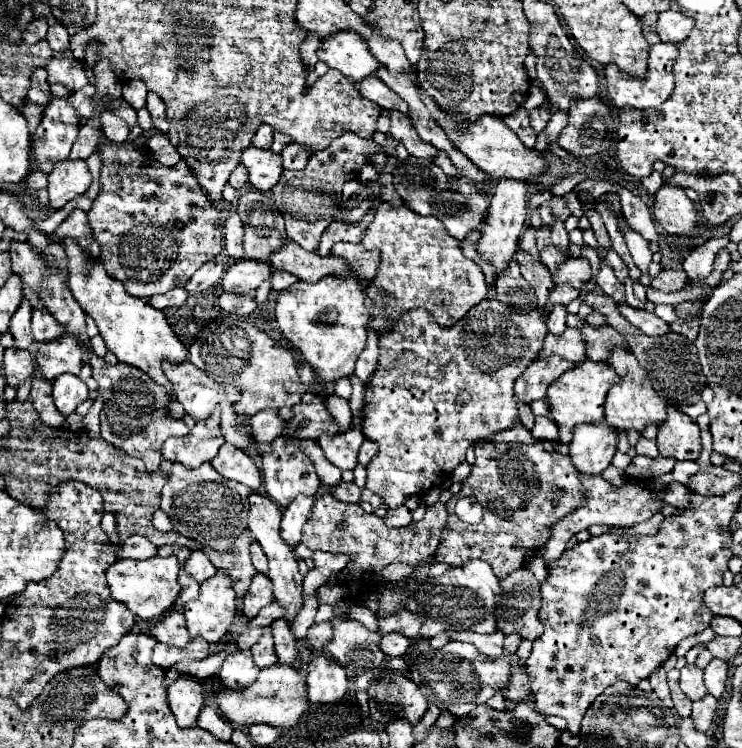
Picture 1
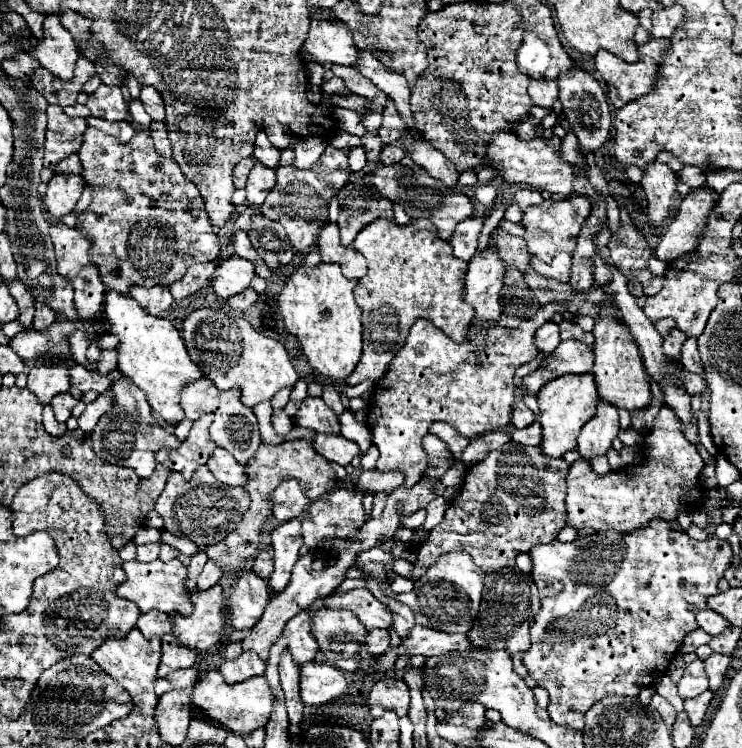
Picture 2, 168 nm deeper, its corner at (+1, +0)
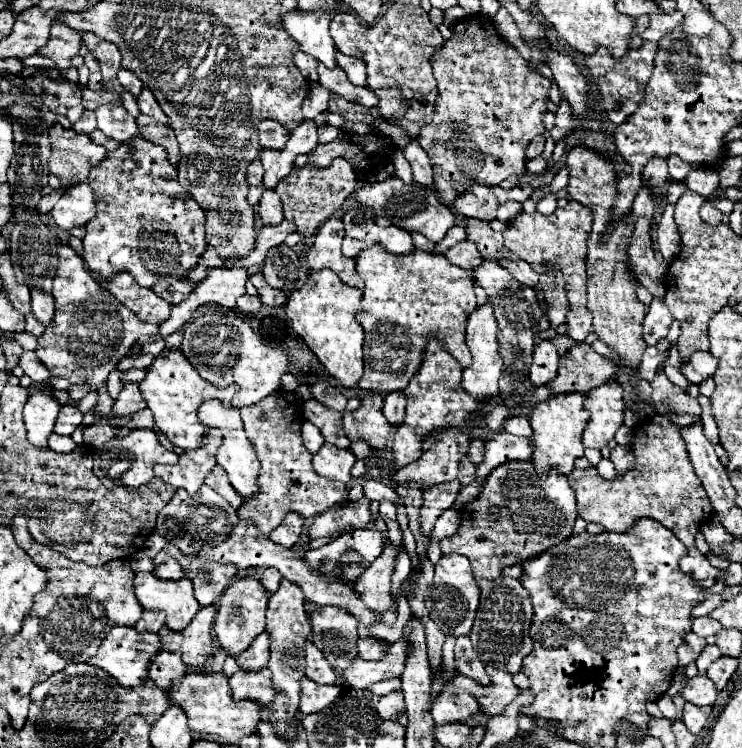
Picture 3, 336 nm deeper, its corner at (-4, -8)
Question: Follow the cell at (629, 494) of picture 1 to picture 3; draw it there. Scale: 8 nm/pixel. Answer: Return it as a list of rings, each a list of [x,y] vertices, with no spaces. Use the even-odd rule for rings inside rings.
[[[656,414],[650,422],[640,422],[634,428],[632,452],[636,458],[634,468],[626,474],[618,474],[614,480],[604,480],[594,466],[586,470],[572,470],[568,480],[576,492],[578,516],[586,522],[600,524],[608,532],[626,532],[636,520],[652,518],[672,530],[676,538],[688,546],[688,555],[680,560],[683,572],[696,580],[724,577],[725,572],[711,566],[695,547],[695,534],[702,522],[712,516],[712,504],[692,468],[686,444],[676,430],[676,424],[660,414]]]

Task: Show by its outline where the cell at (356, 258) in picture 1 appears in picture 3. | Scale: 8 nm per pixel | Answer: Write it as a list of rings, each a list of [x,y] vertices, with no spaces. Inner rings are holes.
[[[332,218],[324,222],[324,226],[316,234],[316,240],[308,252],[308,264],[312,270],[330,268],[340,276],[340,280],[348,282],[350,286],[362,288],[364,280],[356,272],[354,258],[346,258],[340,252],[342,238],[344,238],[344,224],[340,218]]]

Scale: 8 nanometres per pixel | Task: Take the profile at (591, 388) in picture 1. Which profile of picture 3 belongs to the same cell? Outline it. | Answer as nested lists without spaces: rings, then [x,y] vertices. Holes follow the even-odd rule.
[[[570,392],[570,394],[560,394],[552,396],[546,402],[540,402],[532,414],[530,414],[530,424],[532,424],[532,442],[534,442],[534,454],[532,462],[536,472],[542,476],[550,470],[558,470],[562,474],[570,474],[574,470],[574,460],[584,456],[584,444],[582,444],[582,432],[586,424],[590,422],[590,412],[584,408],[586,394],[580,392]]]

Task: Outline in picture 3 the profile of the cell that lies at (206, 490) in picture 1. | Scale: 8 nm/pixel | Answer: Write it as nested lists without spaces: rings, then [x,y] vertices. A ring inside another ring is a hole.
[[[206,484],[198,490],[198,502],[192,500],[192,496],[184,490],[176,490],[172,500],[160,510],[156,524],[160,524],[160,534],[166,536],[174,546],[182,550],[186,556],[198,554],[206,544],[216,546],[218,542],[224,542],[232,528],[238,524],[238,514],[236,508],[228,508],[228,502],[212,492]]]

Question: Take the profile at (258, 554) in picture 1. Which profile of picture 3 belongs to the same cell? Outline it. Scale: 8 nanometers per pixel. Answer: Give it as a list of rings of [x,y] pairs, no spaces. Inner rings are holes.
[[[268,568],[264,578],[260,580],[262,586],[268,590],[268,592],[274,592],[278,588],[278,580],[280,580],[280,572],[276,572],[276,568]]]

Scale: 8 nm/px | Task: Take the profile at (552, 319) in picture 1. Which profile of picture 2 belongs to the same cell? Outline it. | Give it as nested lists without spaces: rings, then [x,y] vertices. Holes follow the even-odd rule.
[[[545,322],[537,332],[535,332],[535,348],[539,348],[539,354],[549,356],[557,344],[559,344],[559,326],[553,322]]]

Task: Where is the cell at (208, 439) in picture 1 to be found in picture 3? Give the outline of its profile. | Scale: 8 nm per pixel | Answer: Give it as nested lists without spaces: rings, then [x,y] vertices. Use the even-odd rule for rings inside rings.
[[[210,428],[208,434],[202,438],[202,446],[194,450],[186,450],[180,456],[176,466],[156,464],[154,472],[158,478],[168,482],[174,488],[184,488],[188,494],[196,494],[208,472],[216,464],[216,448],[220,446],[220,430]]]

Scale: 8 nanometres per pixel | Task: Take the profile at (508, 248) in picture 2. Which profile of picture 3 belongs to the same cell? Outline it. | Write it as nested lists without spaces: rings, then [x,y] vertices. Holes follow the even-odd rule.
[[[468,220],[466,222],[466,230],[468,230],[468,238],[476,242],[476,246],[480,248],[480,254],[484,260],[496,262],[500,264],[500,252],[506,250],[504,246],[504,236],[500,232],[494,232],[486,222],[482,220]]]

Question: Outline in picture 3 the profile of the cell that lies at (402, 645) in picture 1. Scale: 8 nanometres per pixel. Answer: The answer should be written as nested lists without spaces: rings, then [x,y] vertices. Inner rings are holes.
[[[368,636],[368,638],[358,640],[358,656],[364,660],[382,660],[384,654],[388,652],[388,648],[390,648],[390,642],[380,640],[380,638],[376,640],[376,638]]]

